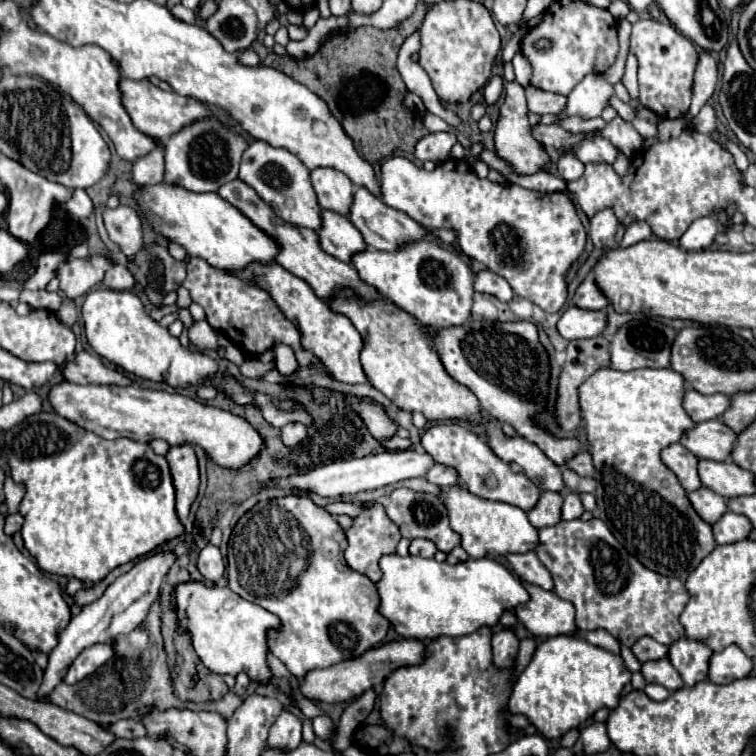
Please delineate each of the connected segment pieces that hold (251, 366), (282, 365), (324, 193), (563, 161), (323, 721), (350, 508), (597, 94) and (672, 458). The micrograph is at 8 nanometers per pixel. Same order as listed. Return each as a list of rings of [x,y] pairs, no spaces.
[[[247,359],[247,361],[243,361],[243,365],[239,367],[239,371],[241,371],[241,375],[243,375],[243,377],[253,377],[253,379],[263,377],[269,369],[273,369],[273,363],[271,363],[271,365],[263,365],[263,363],[249,363],[249,359]]]
[[[277,345],[273,349],[275,354],[276,369],[283,376],[293,375],[299,367],[299,363],[295,361],[295,355],[293,355],[293,349],[287,347],[287,345]]]
[[[313,169],[311,181],[317,193],[319,205],[323,209],[329,209],[347,217],[347,211],[351,211],[351,199],[355,193],[351,179],[347,179],[347,175],[335,169]]]
[[[569,151],[561,153],[559,161],[557,161],[557,173],[563,181],[573,181],[573,179],[579,179],[583,175],[583,169],[585,165]]]
[[[325,715],[317,717],[317,719],[313,719],[313,731],[321,739],[331,739],[333,731],[335,731],[335,723],[329,717],[325,717]]]
[[[333,501],[329,505],[325,505],[325,509],[331,513],[331,515],[349,515],[349,517],[355,517],[359,515],[361,507],[353,505],[353,503],[345,503],[345,501]]]
[[[585,75],[583,81],[575,85],[575,89],[567,95],[567,107],[563,115],[579,115],[583,119],[599,117],[607,107],[609,97],[613,95],[613,85],[609,85],[601,75]]]
[[[673,443],[667,449],[663,449],[661,459],[679,477],[679,483],[685,487],[687,493],[693,493],[699,487],[703,487],[697,473],[699,459],[695,459],[695,455],[691,455],[691,451],[687,451],[681,443]]]

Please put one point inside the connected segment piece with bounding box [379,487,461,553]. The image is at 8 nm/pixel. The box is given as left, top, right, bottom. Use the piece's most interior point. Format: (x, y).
(416, 514)

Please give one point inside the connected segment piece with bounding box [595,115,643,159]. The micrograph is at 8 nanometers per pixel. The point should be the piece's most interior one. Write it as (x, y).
(620, 133)

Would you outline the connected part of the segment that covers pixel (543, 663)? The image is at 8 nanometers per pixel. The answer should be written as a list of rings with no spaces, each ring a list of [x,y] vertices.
[[[557,635],[537,647],[533,661],[517,677],[507,707],[511,713],[525,715],[547,739],[557,739],[591,719],[597,709],[615,709],[619,705],[619,693],[629,679],[631,673],[625,669],[621,657],[581,637]]]

